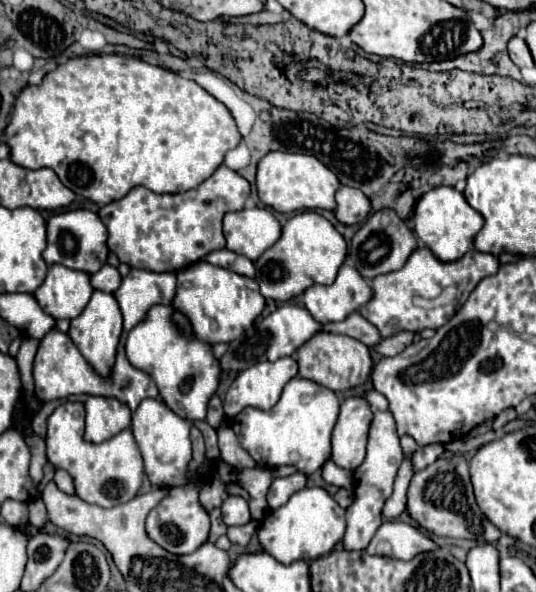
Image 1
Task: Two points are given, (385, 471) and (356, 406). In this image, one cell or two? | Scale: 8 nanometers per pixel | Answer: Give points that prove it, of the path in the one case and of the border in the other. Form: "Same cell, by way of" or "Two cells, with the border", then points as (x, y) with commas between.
Two cells, with the border (353, 472), (365, 460), (366, 448), (368, 445), (368, 432), (373, 418), (371, 408), (369, 407), (367, 400), (363, 396)

